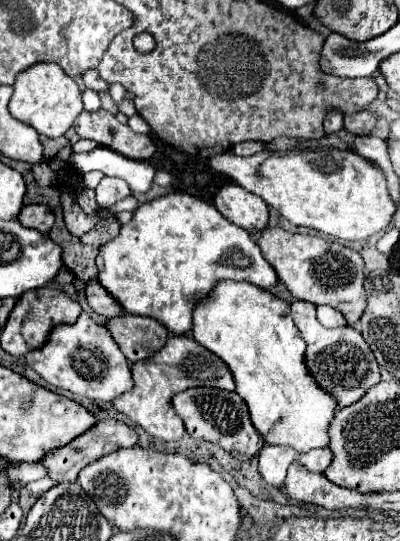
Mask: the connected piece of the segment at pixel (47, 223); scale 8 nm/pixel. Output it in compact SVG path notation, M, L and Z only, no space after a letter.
M28 204L20 210L18 222L26 228L34 228L40 232L50 232L52 228L52 210L46 204Z

